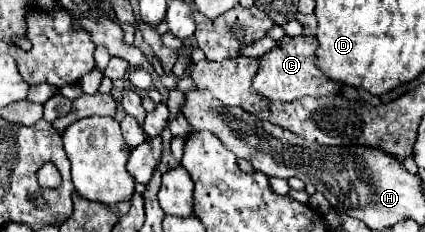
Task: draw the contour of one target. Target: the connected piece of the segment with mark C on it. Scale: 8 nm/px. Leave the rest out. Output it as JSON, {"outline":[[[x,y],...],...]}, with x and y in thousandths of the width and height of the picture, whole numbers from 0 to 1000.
{"outline":[[[666,155],[642,216],[609,250],[609,302],[595,336],[595,388],[628,440],[666,440],[666,431],[699,431],[713,414],[765,414],[765,405],[798,405],[802,353],[774,345],[741,276],[741,155]]]}

